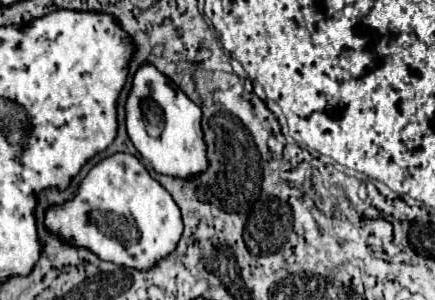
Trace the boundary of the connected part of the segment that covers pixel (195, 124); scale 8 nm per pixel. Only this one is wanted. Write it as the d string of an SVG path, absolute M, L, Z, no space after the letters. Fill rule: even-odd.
M151 64L141 66L135 74L133 94L127 98L127 132L143 160L157 174L187 180L209 168L201 132L201 108L181 90L175 90L169 78Z

